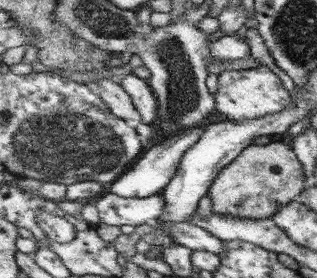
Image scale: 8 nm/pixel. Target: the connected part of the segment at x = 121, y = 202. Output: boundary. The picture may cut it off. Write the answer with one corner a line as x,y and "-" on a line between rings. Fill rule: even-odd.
163,191
158,195
149,196
143,199
129,199
109,193
99,196
95,201
96,206
100,209
101,223
112,226
130,226
137,227
147,222
153,222
159,216
162,216
167,210
167,204

